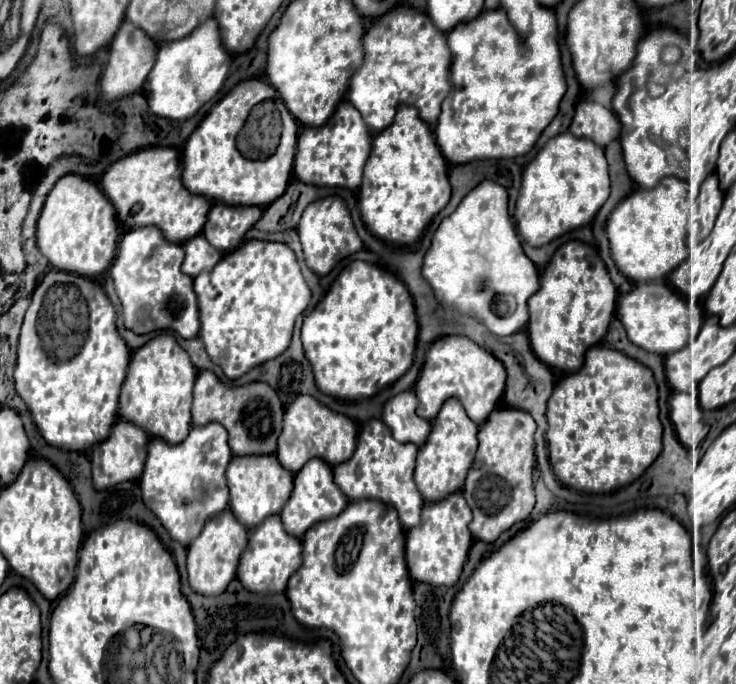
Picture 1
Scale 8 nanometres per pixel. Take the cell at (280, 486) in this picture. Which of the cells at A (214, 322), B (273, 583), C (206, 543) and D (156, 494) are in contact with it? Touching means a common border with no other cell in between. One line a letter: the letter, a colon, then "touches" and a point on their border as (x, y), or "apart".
A: apart
B: touches (264, 520)
C: touches (237, 519)
D: touches (227, 483)

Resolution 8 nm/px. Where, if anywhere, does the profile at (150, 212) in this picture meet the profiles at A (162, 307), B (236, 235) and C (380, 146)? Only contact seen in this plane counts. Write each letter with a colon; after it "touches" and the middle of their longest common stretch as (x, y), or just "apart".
A: touches (157, 230)
B: touches (206, 218)
C: apart

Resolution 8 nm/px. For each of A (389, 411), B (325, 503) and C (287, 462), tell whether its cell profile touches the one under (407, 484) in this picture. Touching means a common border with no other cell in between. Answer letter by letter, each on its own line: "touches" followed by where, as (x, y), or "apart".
A: touches (396, 439)
B: touches (338, 486)
C: touches (353, 450)

